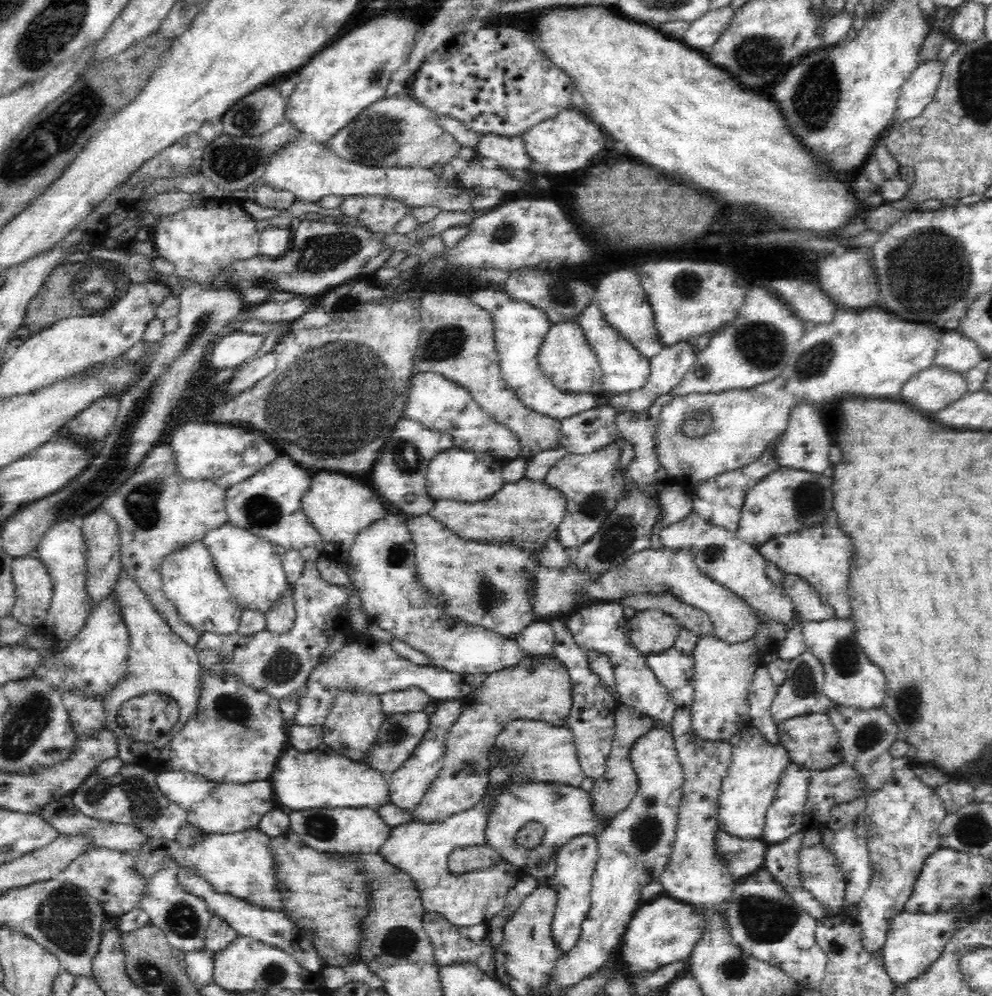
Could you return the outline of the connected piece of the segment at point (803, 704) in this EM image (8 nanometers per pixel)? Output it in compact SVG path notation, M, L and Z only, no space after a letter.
M808 645L794 658L787 660L786 676L784 682L777 687L776 696L772 706L774 720L792 715L804 715L808 713L821 713L832 715L839 710L839 706L825 695L826 669L822 657L818 657Z

